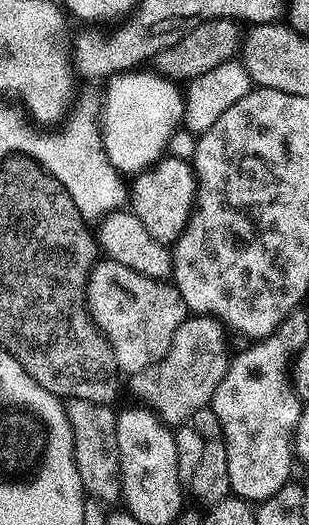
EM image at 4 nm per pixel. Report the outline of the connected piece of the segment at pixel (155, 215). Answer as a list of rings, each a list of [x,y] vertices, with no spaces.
[[[163,157],[157,163],[147,166],[128,187],[128,203],[133,214],[156,241],[172,245],[182,234],[190,219],[196,198],[194,168],[182,159]]]

